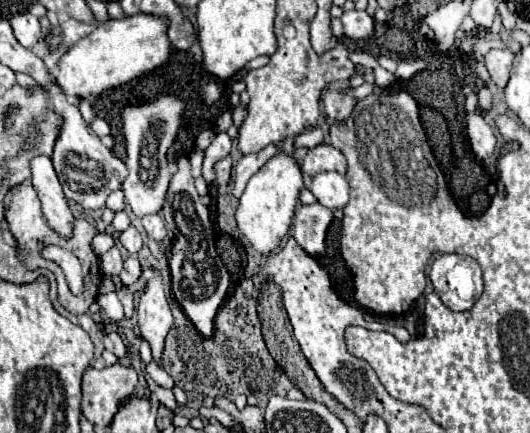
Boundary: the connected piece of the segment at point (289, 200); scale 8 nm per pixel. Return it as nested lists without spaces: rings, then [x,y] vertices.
[[[280,150],[272,160],[268,160],[268,164],[264,164],[264,168],[260,168],[258,174],[254,174],[248,180],[248,186],[238,202],[236,222],[240,232],[252,242],[252,246],[258,252],[262,254],[272,252],[280,244],[280,240],[288,234],[298,194],[302,188],[304,182],[302,182],[300,164],[294,156],[286,154],[284,150]]]

